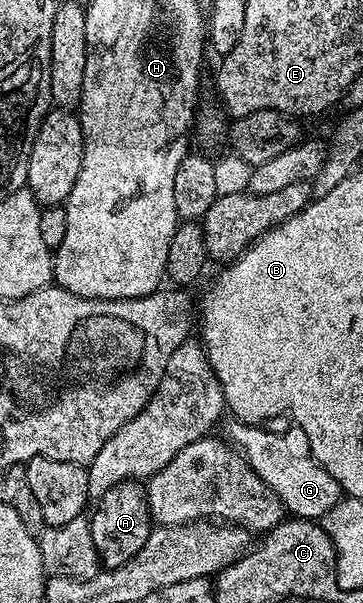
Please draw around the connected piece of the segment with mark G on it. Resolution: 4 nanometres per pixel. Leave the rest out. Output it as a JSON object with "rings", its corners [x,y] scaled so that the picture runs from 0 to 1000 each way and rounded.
{"rings":[[[639,698],[628,708],[625,733],[669,755],[738,809],[782,833],[785,849],[821,861],[890,862],[895,851],[920,844],[942,824],[931,798],[876,771],[876,765],[824,733],[791,728],[760,715],[736,715],[727,705],[686,705]]]}

